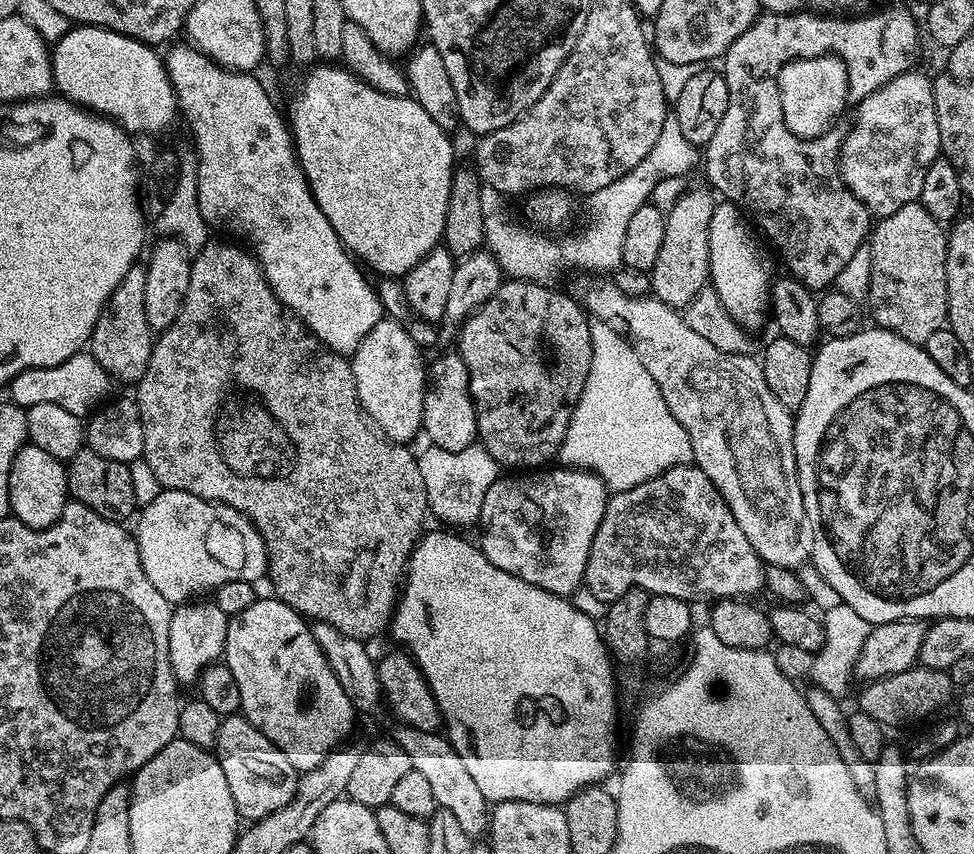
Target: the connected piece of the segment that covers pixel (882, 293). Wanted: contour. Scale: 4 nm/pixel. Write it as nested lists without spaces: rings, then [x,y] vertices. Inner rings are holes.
[[[918,202],[902,206],[900,210],[890,214],[889,216],[879,217],[875,221],[874,227],[870,232],[870,239],[866,244],[866,253],[868,252],[868,308],[872,311],[871,323],[877,328],[885,328],[894,334],[898,334],[902,338],[906,338],[906,342],[911,344],[924,345],[926,338],[930,338],[930,334],[934,334],[934,330],[945,327],[946,324],[946,235],[945,225],[940,224],[934,218],[930,218],[930,214]]]

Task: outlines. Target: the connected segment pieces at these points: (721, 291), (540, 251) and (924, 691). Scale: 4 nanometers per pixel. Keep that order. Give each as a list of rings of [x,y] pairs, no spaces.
[[[727,202],[717,203],[714,214],[710,214],[708,233],[710,234],[708,275],[711,291],[722,302],[722,306],[730,314],[730,318],[734,322],[738,322],[741,328],[753,330],[752,328],[762,327],[764,315],[769,315],[770,312],[770,289],[774,273],[768,269],[768,260],[764,257],[763,250],[760,249],[761,237],[754,231],[753,225],[746,219],[745,213],[736,205]]]
[[[640,168],[630,170],[630,174],[626,174],[622,178],[618,178],[618,182],[610,182],[610,186],[606,186],[603,190],[591,193],[587,197],[588,200],[588,221],[585,222],[584,228],[564,239],[556,240],[550,238],[548,234],[541,234],[539,231],[533,230],[527,223],[519,222],[515,224],[512,221],[510,213],[504,209],[506,203],[505,197],[501,193],[495,192],[493,188],[482,187],[482,222],[484,223],[484,244],[487,251],[492,253],[503,270],[505,277],[515,278],[518,280],[531,280],[532,283],[547,283],[551,281],[562,268],[576,268],[578,270],[612,270],[619,267],[622,262],[622,244],[625,242],[626,226],[630,226],[630,218],[639,210],[641,206],[649,203],[651,193],[657,186],[652,182],[652,176],[644,176]]]
[[[913,666],[905,672],[893,676],[881,676],[869,679],[869,684],[860,692],[859,711],[870,714],[879,724],[908,724],[911,720],[920,720],[931,712],[936,712],[954,692],[954,685],[947,671],[942,668]]]

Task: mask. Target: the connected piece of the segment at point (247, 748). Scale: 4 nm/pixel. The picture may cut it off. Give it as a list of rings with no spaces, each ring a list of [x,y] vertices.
[[[243,714],[221,719],[214,755],[222,766],[222,774],[226,774],[226,783],[230,785],[230,794],[234,794],[234,806],[241,821],[255,822],[266,818],[295,798],[298,779],[295,766]]]

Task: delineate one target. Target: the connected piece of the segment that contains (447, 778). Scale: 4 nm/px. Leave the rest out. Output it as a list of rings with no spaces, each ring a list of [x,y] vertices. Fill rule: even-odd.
[[[400,726],[394,740],[402,750],[406,750],[414,771],[428,779],[429,785],[434,789],[437,805],[450,810],[450,814],[458,818],[458,824],[462,826],[462,830],[466,830],[468,836],[479,838],[483,832],[489,831],[490,802],[482,794],[482,790],[478,790],[478,785],[475,784],[474,777],[466,771],[462,758],[458,758],[458,754],[443,735],[423,732],[411,726]]]

